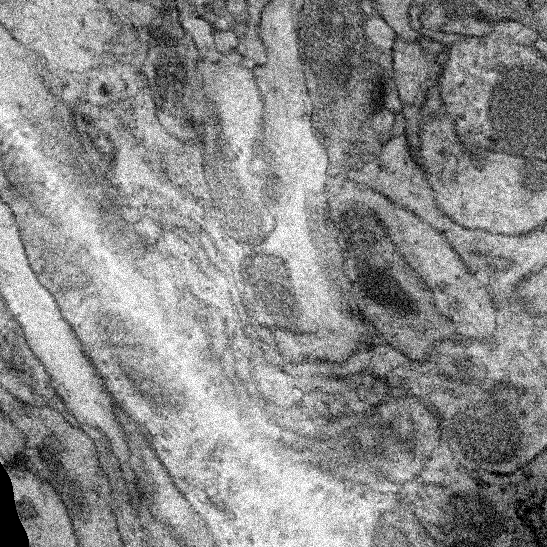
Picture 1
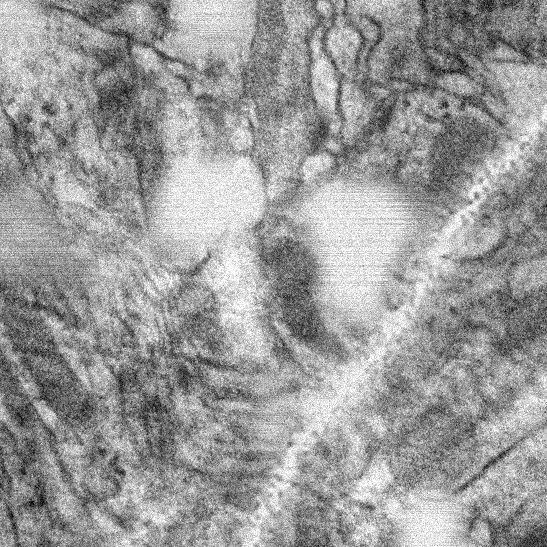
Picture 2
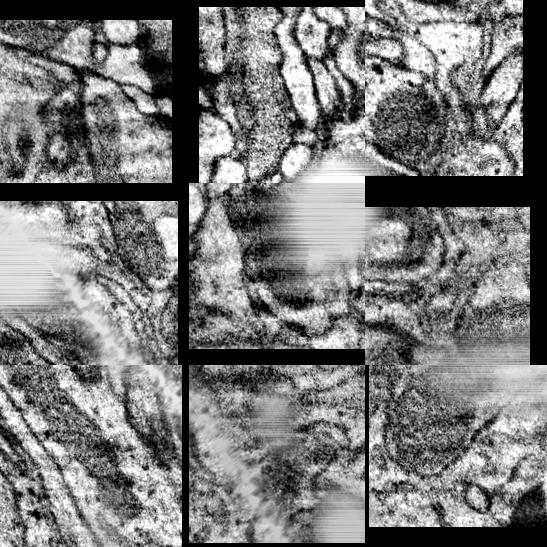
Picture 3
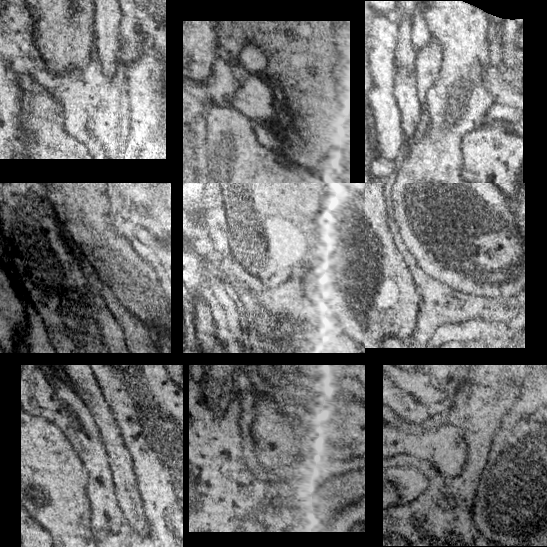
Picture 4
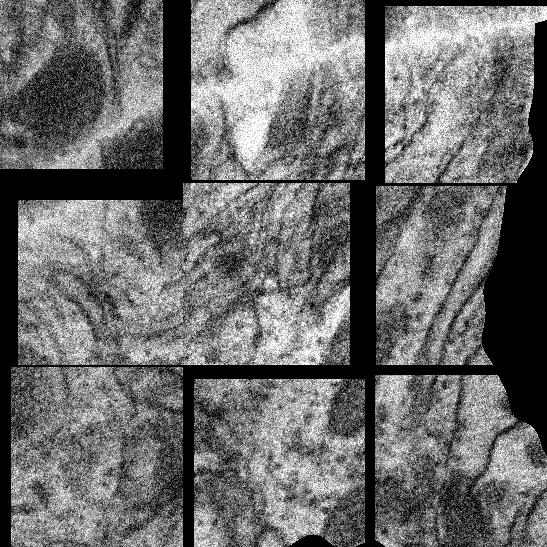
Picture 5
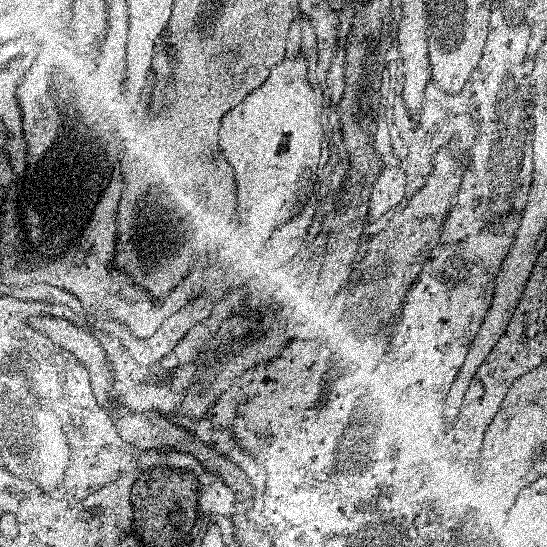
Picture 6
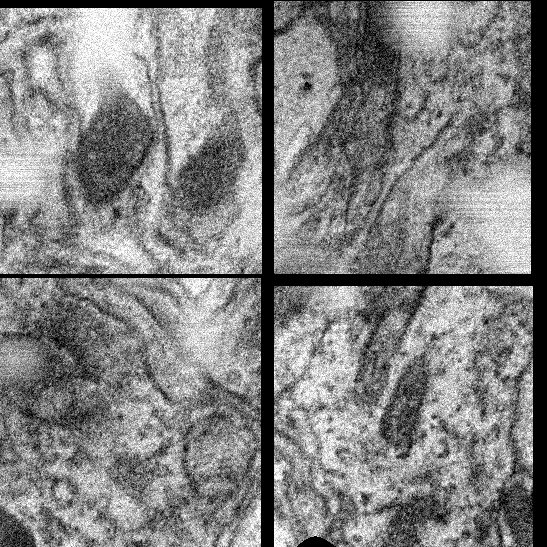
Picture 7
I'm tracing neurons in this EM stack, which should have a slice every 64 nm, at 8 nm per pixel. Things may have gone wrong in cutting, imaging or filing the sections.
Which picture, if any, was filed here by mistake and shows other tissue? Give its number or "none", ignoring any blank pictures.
none

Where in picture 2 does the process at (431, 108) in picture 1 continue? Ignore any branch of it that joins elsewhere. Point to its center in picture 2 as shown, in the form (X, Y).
(376, 132)

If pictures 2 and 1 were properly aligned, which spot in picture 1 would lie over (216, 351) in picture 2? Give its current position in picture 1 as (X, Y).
(291, 318)

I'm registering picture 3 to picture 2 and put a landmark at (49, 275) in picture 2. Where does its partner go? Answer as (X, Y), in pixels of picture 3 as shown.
(40, 329)

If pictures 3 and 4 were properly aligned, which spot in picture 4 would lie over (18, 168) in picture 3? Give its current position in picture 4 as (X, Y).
(129, 138)

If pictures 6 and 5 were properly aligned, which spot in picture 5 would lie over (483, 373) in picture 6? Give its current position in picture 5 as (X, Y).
(466, 311)

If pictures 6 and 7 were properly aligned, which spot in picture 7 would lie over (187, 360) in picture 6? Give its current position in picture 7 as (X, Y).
(235, 326)

